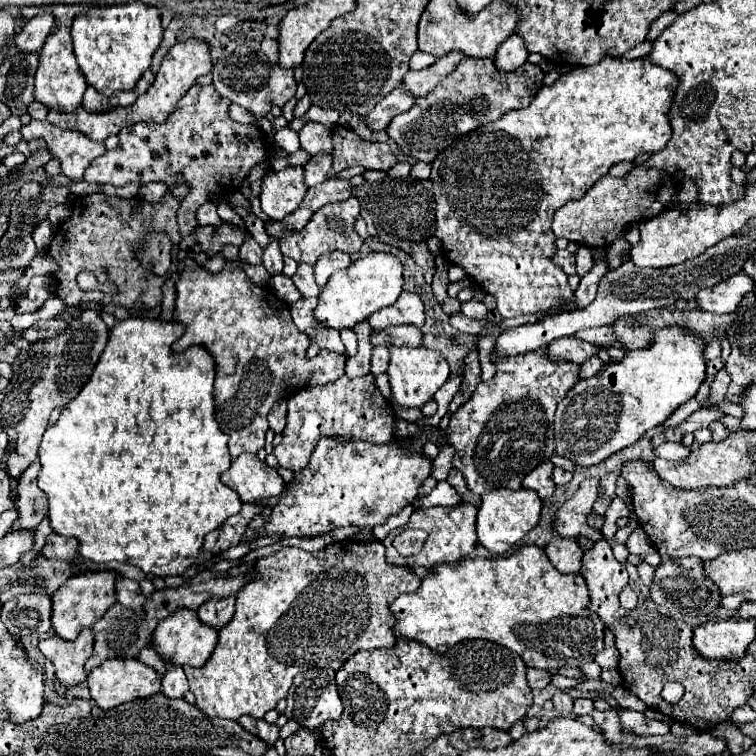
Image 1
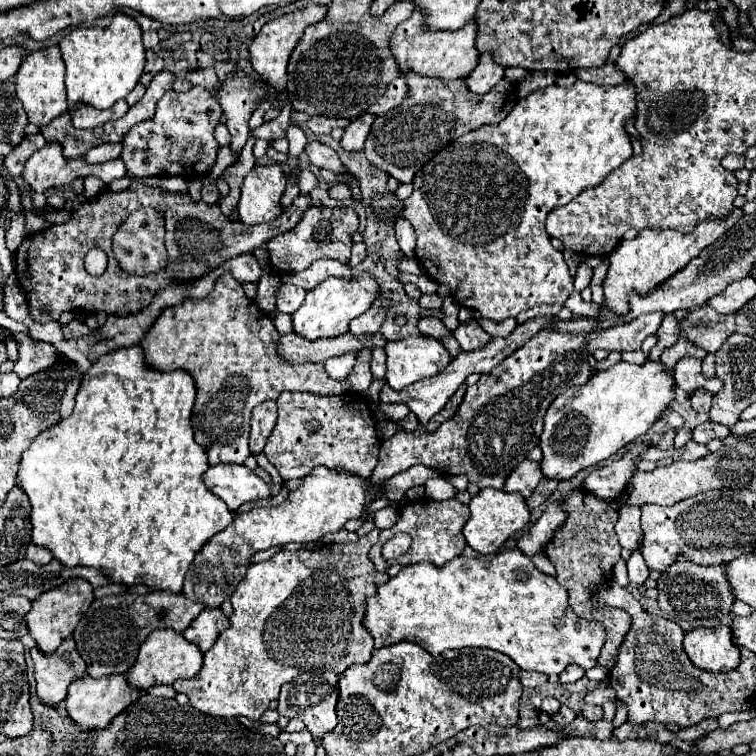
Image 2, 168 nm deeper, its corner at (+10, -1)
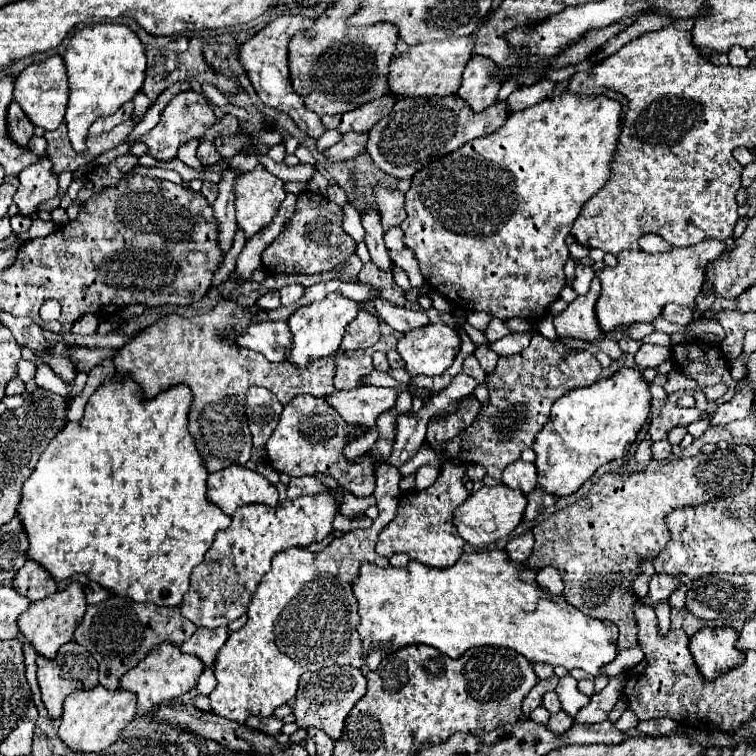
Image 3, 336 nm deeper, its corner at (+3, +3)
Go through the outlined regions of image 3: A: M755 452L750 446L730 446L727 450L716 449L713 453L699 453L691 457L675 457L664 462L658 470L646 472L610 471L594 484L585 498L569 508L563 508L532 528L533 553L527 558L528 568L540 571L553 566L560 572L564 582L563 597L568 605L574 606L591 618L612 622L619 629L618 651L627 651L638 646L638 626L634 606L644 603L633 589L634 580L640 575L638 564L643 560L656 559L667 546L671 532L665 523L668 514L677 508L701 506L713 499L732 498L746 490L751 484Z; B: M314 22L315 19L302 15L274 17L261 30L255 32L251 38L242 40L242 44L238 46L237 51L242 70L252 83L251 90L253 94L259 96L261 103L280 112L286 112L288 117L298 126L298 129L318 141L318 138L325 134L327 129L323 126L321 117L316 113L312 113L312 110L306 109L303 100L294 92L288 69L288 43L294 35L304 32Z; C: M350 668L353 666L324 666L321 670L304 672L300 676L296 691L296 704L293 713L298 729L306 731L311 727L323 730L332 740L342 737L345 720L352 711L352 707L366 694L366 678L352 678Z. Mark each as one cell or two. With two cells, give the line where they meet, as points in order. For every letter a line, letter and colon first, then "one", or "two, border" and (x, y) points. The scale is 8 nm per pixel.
A: one
B: one
C: one

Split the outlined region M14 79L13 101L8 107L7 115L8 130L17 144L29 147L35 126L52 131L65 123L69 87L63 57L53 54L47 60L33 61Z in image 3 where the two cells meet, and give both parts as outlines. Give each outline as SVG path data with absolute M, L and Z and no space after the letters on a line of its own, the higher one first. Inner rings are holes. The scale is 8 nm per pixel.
M51 55L44 61L33 61L30 66L14 77L13 101L16 101L25 116L34 126L44 130L56 130L65 123L65 111L69 100L68 75L63 57Z
M16 101L8 107L8 130L12 139L20 146L29 147L29 141L34 135L34 125L25 116L24 111Z

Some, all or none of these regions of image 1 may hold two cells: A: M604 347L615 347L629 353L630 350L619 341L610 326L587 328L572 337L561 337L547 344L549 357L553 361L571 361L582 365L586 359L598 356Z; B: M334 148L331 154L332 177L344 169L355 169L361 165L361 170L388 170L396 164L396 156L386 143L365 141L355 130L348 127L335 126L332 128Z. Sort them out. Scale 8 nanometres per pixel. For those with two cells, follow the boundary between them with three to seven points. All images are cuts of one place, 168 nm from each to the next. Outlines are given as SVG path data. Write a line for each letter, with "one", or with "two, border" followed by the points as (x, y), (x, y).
A: two, border (573, 336), (588, 341), (603, 347)
B: one

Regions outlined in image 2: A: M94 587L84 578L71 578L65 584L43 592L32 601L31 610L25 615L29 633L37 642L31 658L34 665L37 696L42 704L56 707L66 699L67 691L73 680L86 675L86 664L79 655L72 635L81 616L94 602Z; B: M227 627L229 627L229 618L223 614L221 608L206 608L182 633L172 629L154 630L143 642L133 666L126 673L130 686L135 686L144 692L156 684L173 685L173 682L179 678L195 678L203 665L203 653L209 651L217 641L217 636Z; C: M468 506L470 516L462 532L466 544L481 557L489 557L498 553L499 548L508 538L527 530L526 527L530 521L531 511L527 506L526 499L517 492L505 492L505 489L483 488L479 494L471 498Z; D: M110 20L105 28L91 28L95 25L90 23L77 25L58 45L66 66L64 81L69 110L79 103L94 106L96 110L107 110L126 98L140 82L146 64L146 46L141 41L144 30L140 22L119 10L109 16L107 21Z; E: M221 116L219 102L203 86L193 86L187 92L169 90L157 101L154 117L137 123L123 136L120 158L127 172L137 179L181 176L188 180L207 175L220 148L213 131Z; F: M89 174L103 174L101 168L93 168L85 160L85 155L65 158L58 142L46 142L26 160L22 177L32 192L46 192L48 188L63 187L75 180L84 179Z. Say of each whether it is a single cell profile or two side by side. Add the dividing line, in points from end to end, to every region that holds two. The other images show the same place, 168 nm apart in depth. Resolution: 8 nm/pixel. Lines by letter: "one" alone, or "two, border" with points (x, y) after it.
A: two, border (71, 637), (67, 637), (50, 653), (42, 652), (37, 646)
B: two, border (182, 632), (182, 635), (202, 653)
C: one
D: one
E: one
F: one

